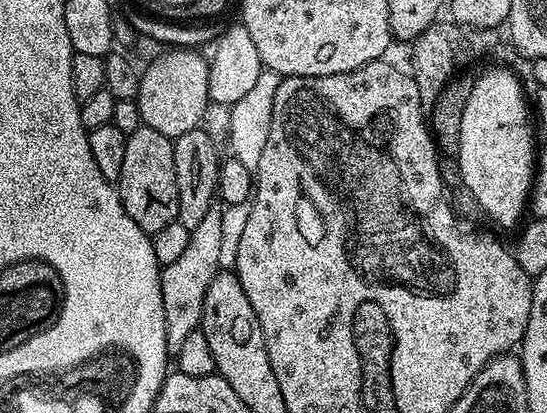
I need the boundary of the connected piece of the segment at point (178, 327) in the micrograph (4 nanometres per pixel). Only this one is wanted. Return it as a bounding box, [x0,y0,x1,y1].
[160,207,224,351]

